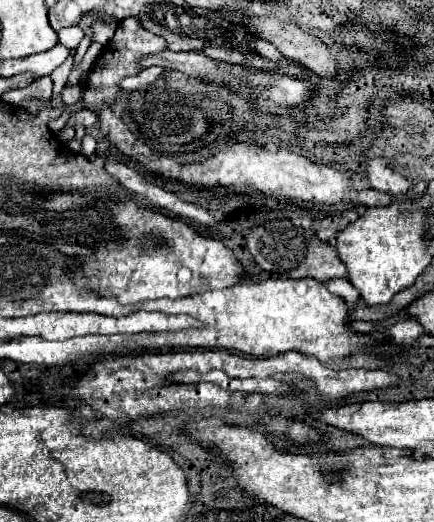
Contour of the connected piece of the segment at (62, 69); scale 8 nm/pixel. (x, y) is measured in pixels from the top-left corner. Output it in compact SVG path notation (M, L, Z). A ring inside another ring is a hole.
M70 50L70 55L66 59L66 61L61 64L57 69L51 73L51 79L53 81L53 96L60 96L62 90L64 89L64 85L72 71L73 61L74 61L74 50Z

